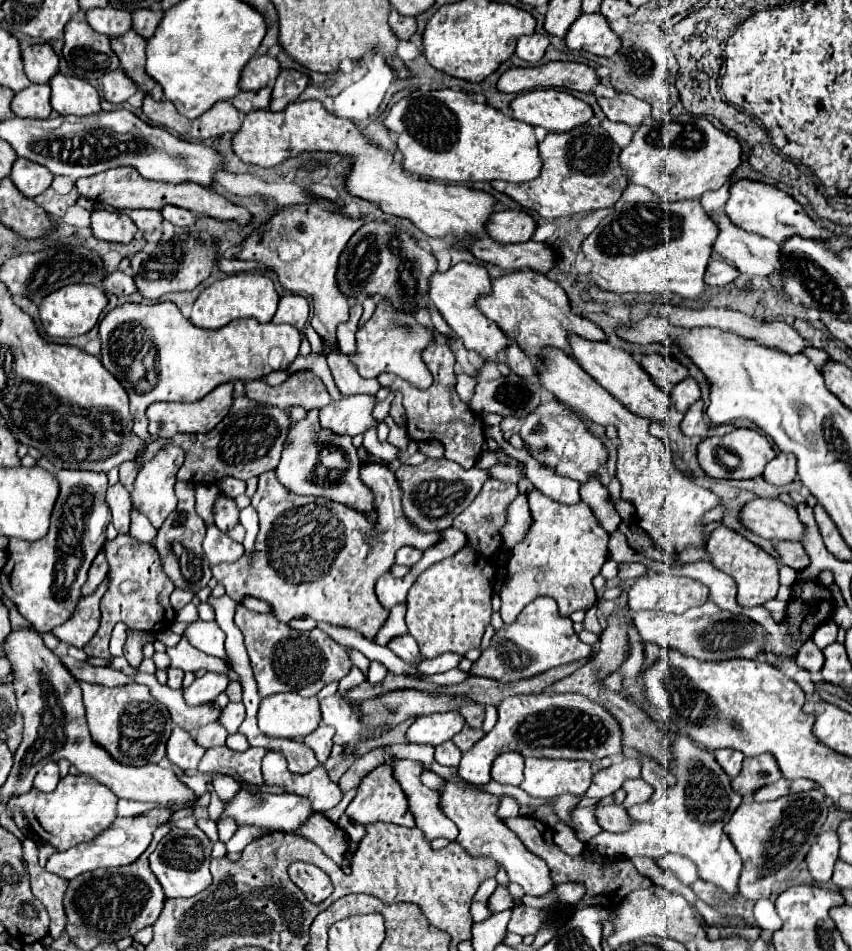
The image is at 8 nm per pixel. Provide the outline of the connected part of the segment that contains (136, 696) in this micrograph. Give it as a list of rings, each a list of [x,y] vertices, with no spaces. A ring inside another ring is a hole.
[[[80,683],[80,689],[84,693],[84,707],[92,741],[106,749],[114,761],[140,767],[144,763],[160,763],[162,757],[166,757],[166,741],[172,733],[172,719],[168,715],[168,709],[156,703],[146,685],[130,683],[110,689],[104,685]]]

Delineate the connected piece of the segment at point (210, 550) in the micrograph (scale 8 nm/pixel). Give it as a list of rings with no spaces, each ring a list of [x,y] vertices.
[[[210,525],[204,537],[204,553],[210,561],[210,565],[218,563],[234,563],[244,555],[242,543],[236,543],[228,537],[228,533],[220,531],[216,525]]]

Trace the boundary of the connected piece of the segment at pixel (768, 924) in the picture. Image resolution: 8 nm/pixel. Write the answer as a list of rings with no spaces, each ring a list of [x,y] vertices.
[[[762,899],[762,901],[756,903],[756,907],[754,907],[754,917],[756,917],[758,927],[760,927],[762,931],[766,931],[766,933],[774,933],[774,931],[778,931],[778,929],[782,927],[782,919],[780,919],[780,915],[776,913],[774,903],[772,903],[770,899]]]

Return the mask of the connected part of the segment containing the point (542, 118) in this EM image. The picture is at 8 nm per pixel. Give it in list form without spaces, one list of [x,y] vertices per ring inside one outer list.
[[[534,89],[528,93],[520,93],[512,103],[512,117],[516,121],[524,121],[530,125],[538,125],[544,127],[550,133],[564,133],[570,131],[574,127],[580,127],[584,123],[588,123],[592,119],[592,107],[580,99],[576,99],[574,95],[566,93],[566,91],[558,91],[558,89]]]

